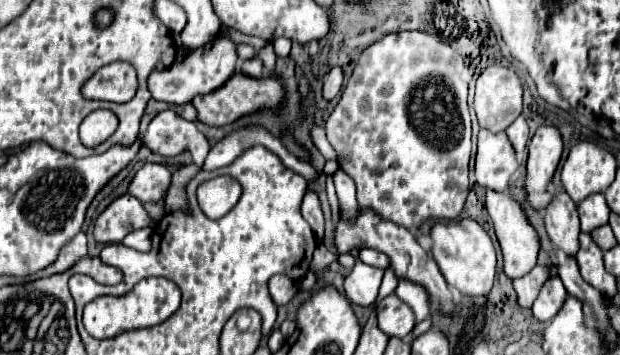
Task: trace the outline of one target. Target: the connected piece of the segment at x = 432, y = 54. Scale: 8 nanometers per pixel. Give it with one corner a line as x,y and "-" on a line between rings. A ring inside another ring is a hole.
404,30
396,34
388,34
382,40
370,44
356,62
352,76
348,78
346,88
342,90
342,98
332,110
332,114
326,120
326,136
328,142
334,146
338,154
338,164
352,176
358,188
358,204
374,208
384,220
392,220
396,224
402,224
404,228
416,228
426,220
456,220
464,208
466,196
468,196
468,160
470,160
470,112
466,104
468,96
468,74
462,56
444,40
438,36
420,32
420,30

